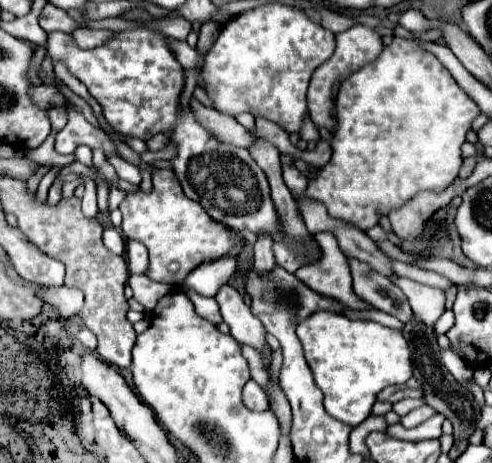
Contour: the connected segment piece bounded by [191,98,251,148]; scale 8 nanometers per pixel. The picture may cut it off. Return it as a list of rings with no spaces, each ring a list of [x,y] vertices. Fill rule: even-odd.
[[[195,98],[191,100],[191,108],[195,112],[195,118],[219,140],[235,144],[239,148],[249,148],[249,130],[245,130],[233,116],[225,116],[213,108],[205,108],[201,102]]]

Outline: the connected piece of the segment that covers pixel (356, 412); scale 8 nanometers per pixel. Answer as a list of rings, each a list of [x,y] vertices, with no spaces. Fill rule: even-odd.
[[[319,310],[297,324],[307,364],[315,384],[325,394],[325,410],[351,426],[363,422],[377,394],[391,384],[405,384],[411,378],[411,352],[399,330],[391,330],[373,320],[349,320],[343,314]]]

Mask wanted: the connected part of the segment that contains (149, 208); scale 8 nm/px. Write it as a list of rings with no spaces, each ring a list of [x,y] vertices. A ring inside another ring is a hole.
[[[155,168],[151,192],[135,190],[127,192],[119,210],[123,214],[123,234],[127,238],[135,238],[143,242],[149,250],[149,268],[147,278],[155,282],[165,282],[171,286],[181,286],[191,270],[207,260],[221,258],[229,254],[235,246],[245,244],[245,238],[239,232],[225,230],[223,224],[211,220],[207,212],[193,200],[189,200],[173,170]]]

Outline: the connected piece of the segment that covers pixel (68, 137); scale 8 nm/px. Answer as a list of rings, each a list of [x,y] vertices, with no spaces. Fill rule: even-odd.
[[[69,100],[65,102],[65,110],[67,110],[67,126],[57,134],[57,140],[55,140],[57,154],[73,154],[75,148],[81,144],[87,144],[89,148],[103,148],[105,154],[117,152],[109,136],[103,130],[91,126]]]

